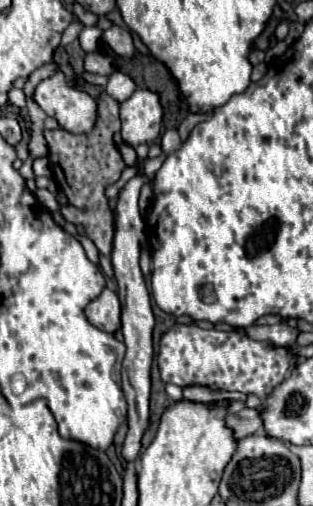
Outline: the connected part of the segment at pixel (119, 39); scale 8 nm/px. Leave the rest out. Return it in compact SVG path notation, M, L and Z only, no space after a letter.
M111 26L109 30L103 32L103 40L113 48L115 54L131 58L135 54L135 46L133 46L133 38L129 34L129 30L119 28L119 26Z

